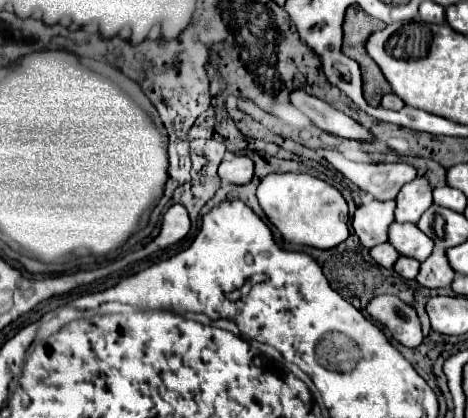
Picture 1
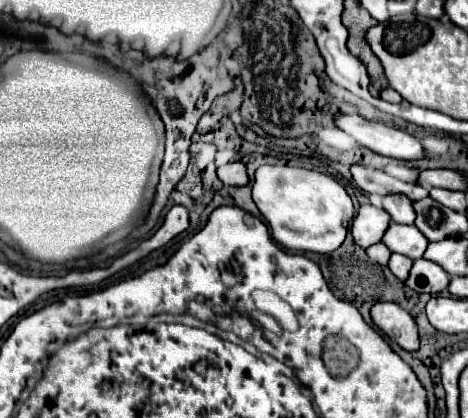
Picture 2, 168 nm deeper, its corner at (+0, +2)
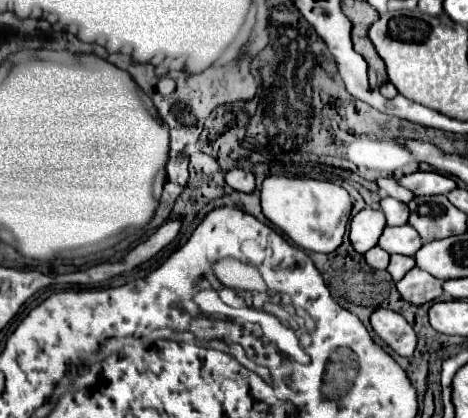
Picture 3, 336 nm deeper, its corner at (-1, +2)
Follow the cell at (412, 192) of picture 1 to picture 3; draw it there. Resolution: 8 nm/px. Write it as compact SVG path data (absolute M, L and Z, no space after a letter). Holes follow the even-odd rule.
M384 197L380 201L380 207L382 207L384 215L386 215L386 225L404 225L408 221L410 211L408 211L406 203L400 203L400 201L392 199L392 197Z

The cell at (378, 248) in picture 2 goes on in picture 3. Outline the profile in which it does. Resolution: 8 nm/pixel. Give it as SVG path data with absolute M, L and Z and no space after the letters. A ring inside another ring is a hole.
M372 247L366 255L364 255L364 259L366 259L366 263L372 267L372 269L386 269L388 267L388 253L384 251L384 249L380 249L380 247Z

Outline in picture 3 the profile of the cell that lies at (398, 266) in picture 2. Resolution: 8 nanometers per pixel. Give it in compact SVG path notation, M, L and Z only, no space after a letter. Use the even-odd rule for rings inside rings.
M390 255L388 273L392 275L394 281L400 281L400 279L402 279L414 265L416 265L414 257L406 257L406 255Z

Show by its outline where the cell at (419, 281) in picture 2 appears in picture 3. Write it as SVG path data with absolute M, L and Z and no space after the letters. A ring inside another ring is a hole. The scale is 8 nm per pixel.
M414 267L396 283L396 289L404 301L412 305L424 305L442 295L442 281Z

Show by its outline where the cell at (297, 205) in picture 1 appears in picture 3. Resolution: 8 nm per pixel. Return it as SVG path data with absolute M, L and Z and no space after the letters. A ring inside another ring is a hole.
M266 177L260 191L262 213L298 247L318 253L332 253L340 243L350 221L352 201L340 185L308 177Z

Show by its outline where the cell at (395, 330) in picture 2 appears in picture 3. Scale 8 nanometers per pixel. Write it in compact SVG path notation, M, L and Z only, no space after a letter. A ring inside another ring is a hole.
M376 309L370 315L370 325L374 333L392 347L402 357L412 357L416 349L416 333L412 325L398 313L390 309Z

